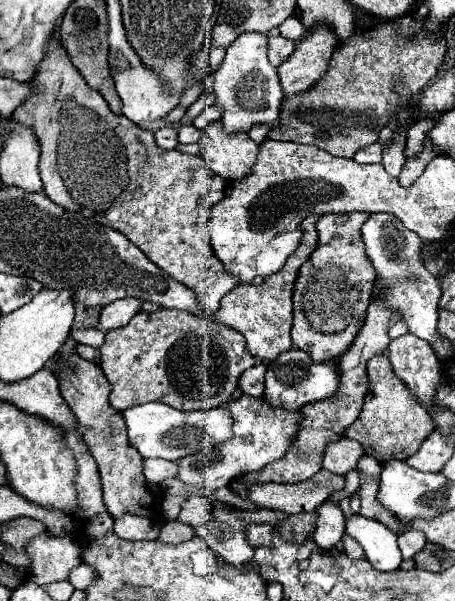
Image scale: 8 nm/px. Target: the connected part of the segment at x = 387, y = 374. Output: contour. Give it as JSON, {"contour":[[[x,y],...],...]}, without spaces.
{"contour":[[[385,354],[373,356],[367,366],[369,374],[369,390],[365,394],[365,404],[361,408],[359,418],[349,426],[347,438],[361,442],[365,454],[373,456],[379,462],[387,460],[407,460],[421,448],[425,438],[433,432],[433,422],[427,410],[417,402],[415,396],[405,388],[405,384],[393,374],[389,366],[389,358]]]}

